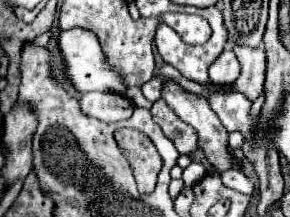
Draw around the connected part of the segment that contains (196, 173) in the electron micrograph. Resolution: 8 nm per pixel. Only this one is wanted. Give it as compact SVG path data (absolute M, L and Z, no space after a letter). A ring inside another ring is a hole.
M192 162L183 170L182 180L187 187L193 187L197 182L200 182L207 173L205 167L199 162Z

